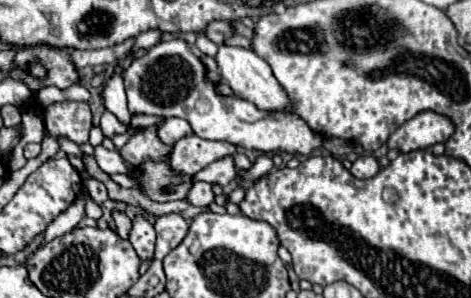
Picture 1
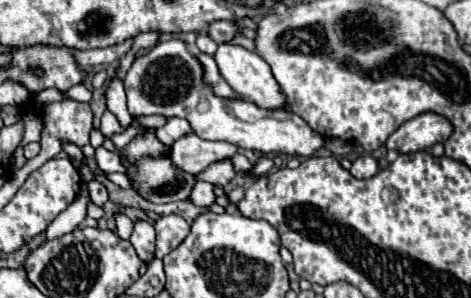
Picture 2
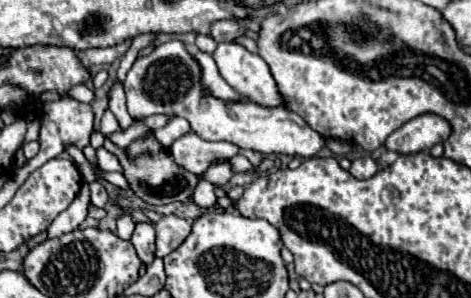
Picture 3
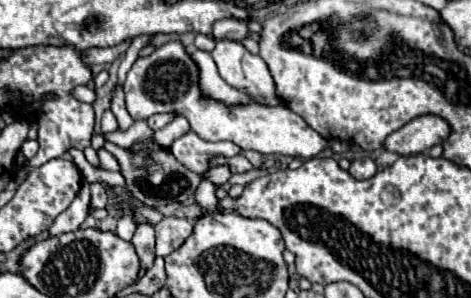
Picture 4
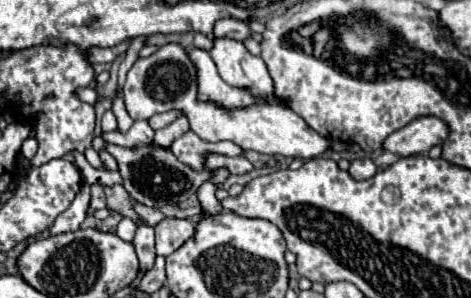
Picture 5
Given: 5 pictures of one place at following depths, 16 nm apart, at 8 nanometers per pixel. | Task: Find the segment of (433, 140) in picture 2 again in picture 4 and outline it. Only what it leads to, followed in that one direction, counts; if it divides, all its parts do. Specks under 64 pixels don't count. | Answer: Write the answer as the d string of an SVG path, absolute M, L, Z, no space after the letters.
M418 116L416 120L408 122L404 128L392 132L384 148L396 152L398 156L410 154L426 154L432 146L442 144L450 134L448 124L438 116Z

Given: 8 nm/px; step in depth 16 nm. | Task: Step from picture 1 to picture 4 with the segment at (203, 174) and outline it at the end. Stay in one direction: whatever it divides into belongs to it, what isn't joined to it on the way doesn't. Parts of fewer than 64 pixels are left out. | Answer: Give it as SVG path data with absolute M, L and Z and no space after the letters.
M218 166L207 170L207 180L214 182L216 186L224 184L228 178L230 178L230 170L228 170L228 166Z

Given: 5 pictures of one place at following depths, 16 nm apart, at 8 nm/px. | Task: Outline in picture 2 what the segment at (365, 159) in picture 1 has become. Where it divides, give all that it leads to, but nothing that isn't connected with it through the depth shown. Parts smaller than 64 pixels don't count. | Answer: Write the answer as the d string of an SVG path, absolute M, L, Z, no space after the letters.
M362 156L358 160L352 162L352 168L350 168L350 174L354 178L372 178L374 174L378 172L378 162L372 158L372 156Z

